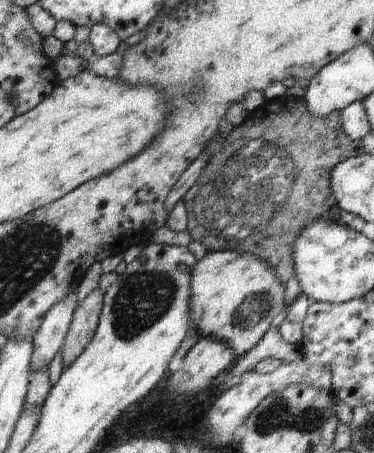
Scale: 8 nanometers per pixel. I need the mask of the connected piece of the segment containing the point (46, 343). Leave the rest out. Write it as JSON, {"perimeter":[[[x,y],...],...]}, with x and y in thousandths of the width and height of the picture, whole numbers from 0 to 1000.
{"perimeter":[[[203,642],[187,647],[168,664],[147,671],[115,702],[107,724],[88,742],[86,786],[80,792],[83,826],[128,815],[150,777],[171,759],[195,689],[203,684]]]}

